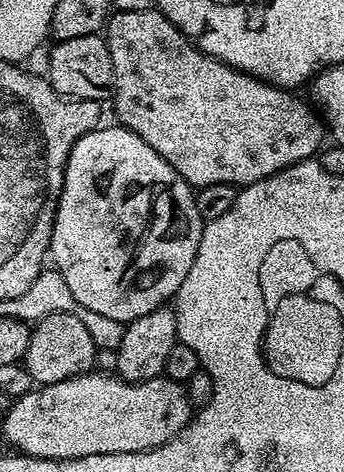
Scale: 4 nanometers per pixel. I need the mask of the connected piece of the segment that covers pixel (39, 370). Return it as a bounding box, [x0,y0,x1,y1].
[23,312,98,386]

